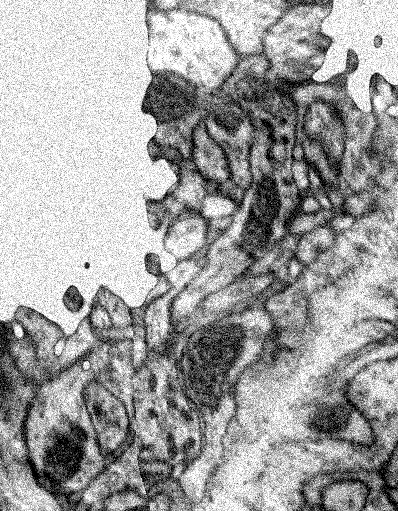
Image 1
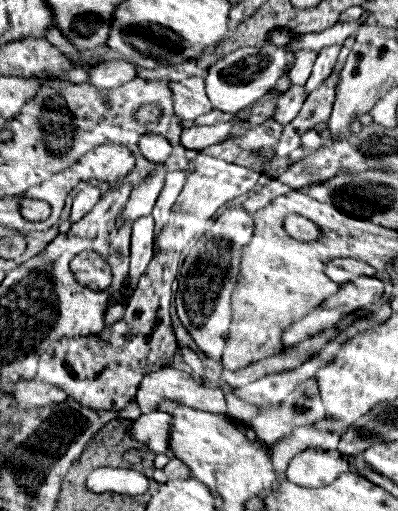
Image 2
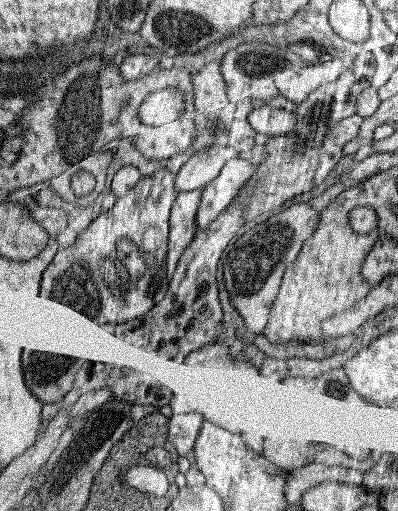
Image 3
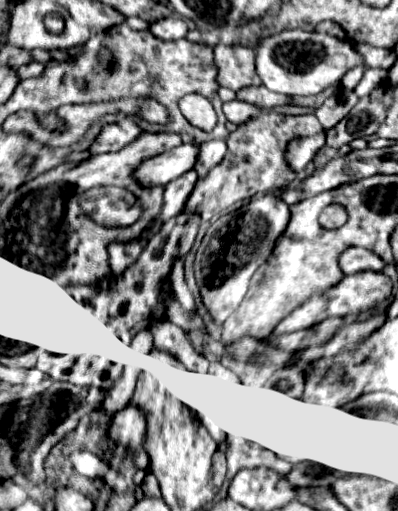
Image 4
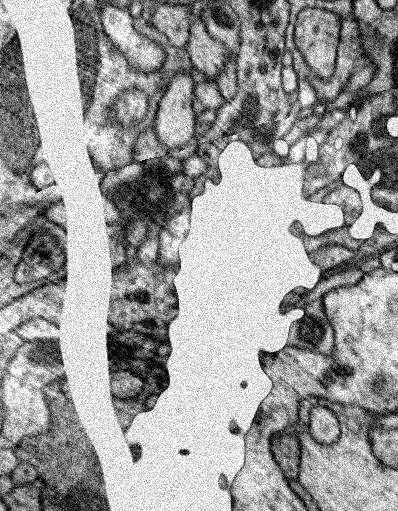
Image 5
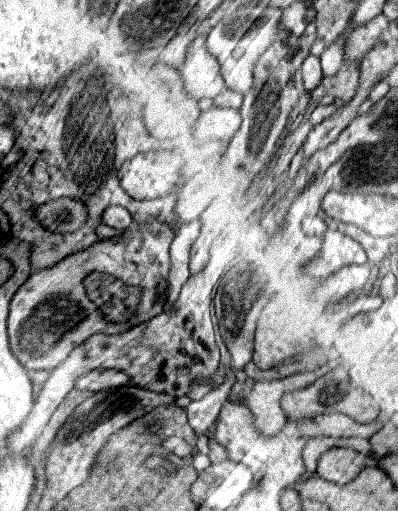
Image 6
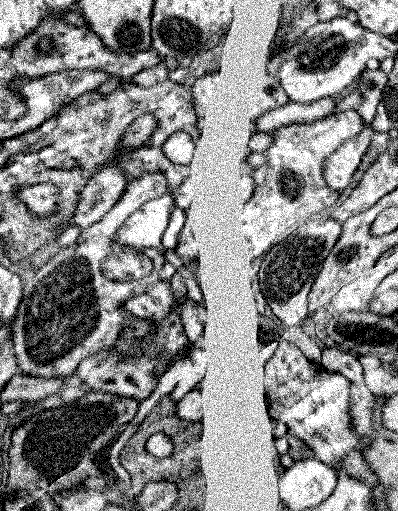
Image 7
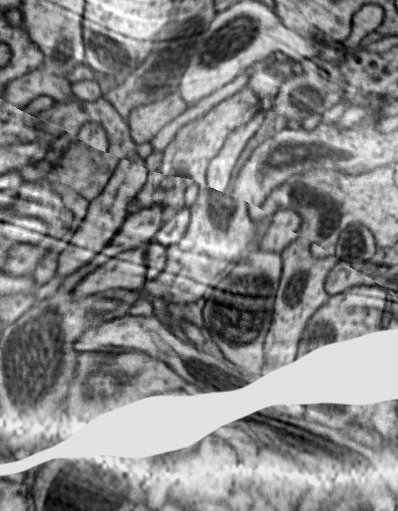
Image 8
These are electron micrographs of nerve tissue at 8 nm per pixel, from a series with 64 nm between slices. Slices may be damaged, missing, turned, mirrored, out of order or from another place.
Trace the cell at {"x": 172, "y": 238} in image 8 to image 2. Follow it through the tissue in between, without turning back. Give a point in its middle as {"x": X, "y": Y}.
{"x": 176, "y": 181}

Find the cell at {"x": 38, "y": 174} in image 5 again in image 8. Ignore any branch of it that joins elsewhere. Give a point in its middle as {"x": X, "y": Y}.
{"x": 105, "y": 217}

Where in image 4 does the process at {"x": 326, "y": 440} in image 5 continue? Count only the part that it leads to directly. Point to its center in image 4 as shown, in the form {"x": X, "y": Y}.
{"x": 256, "y": 490}

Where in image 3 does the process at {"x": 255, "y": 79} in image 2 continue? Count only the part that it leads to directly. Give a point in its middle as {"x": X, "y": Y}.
{"x": 256, "y": 71}

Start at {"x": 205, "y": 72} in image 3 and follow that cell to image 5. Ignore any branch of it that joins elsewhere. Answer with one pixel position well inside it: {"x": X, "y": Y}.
{"x": 207, "y": 54}

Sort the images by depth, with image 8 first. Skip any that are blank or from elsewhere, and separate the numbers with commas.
8, 7, 4, 2, 3, 6, 1, 5

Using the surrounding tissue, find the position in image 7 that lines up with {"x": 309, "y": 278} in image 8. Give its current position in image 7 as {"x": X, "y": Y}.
{"x": 363, "y": 251}

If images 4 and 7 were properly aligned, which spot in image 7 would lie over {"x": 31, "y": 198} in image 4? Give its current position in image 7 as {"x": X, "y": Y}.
{"x": 56, "y": 279}

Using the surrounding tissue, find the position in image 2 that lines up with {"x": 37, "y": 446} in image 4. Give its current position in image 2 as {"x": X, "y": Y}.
{"x": 43, "y": 486}

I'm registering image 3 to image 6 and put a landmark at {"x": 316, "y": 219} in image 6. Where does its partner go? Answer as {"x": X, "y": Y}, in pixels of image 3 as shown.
{"x": 370, "y": 217}

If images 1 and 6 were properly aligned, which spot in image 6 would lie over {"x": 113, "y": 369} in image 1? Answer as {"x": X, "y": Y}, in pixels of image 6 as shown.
{"x": 133, "y": 264}

